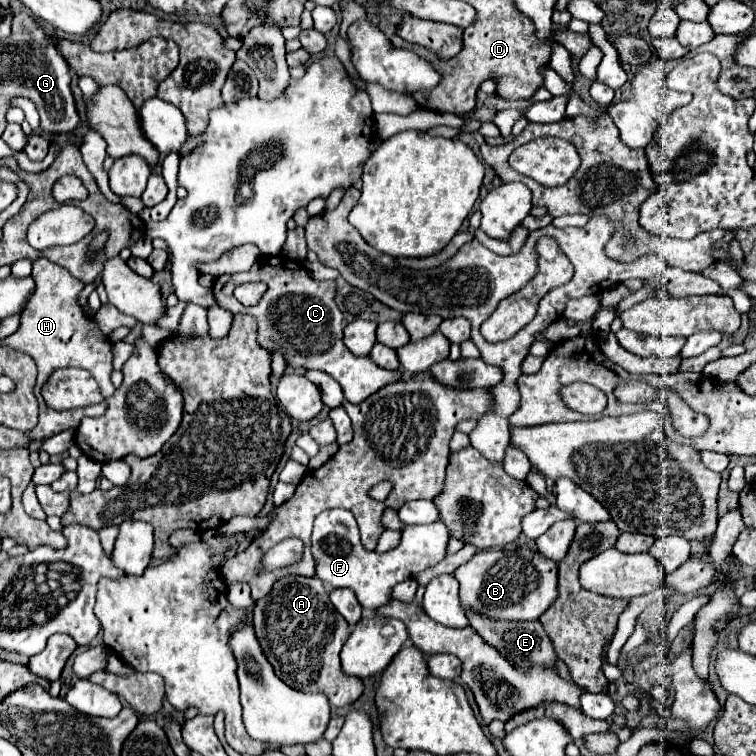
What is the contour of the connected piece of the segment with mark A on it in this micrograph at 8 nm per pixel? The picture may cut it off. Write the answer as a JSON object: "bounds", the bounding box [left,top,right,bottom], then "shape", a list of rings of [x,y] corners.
{"bounds":[252,574,364,708],"shape":[[[290,574],[274,582],[270,594],[256,600],[252,610],[256,636],[276,676],[294,690],[326,694],[334,708],[352,704],[364,690],[362,680],[346,676],[340,668],[340,650],[350,636],[350,626],[344,616],[340,616],[340,612],[336,616],[336,612],[328,590],[316,576]]]}

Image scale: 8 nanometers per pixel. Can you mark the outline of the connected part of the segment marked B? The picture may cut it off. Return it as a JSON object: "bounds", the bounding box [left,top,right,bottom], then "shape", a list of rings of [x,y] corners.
{"bounds":[454,548,558,620],"shape":[[[528,548],[480,550],[454,576],[460,582],[462,608],[488,620],[536,620],[556,600],[558,592],[558,564]]]}

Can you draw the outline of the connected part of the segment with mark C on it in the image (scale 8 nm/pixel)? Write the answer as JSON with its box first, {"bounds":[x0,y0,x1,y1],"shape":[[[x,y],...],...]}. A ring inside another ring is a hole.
{"bounds":[212,256,402,404],"shape":[[[260,256],[256,264],[244,274],[228,274],[214,280],[212,286],[214,298],[218,306],[224,310],[240,310],[250,314],[258,320],[258,344],[264,346],[268,352],[280,348],[284,352],[286,364],[292,368],[312,368],[322,370],[338,380],[342,392],[348,402],[360,404],[370,394],[380,390],[382,386],[402,378],[402,372],[390,372],[376,364],[370,358],[360,358],[348,352],[342,342],[342,312],[334,302],[336,296],[336,282],[326,280],[318,282],[310,278],[304,264],[290,260],[288,256]],[[244,282],[264,282],[268,290],[264,292],[262,300],[256,306],[244,306],[234,298],[234,288]],[[290,334],[296,334],[294,338]]]}

